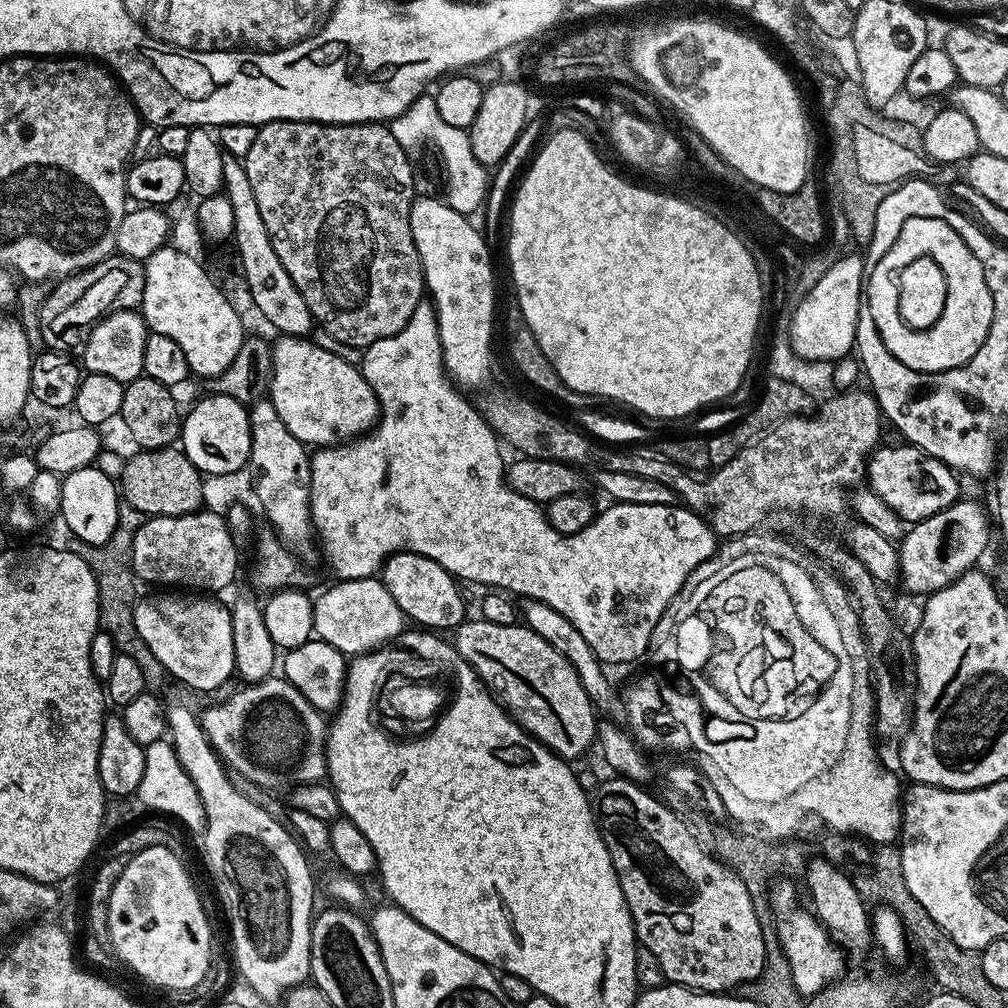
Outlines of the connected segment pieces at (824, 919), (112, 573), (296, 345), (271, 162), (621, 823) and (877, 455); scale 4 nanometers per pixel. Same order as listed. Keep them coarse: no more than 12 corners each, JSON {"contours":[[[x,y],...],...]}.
{"contours":[[[808,861],[811,911],[845,953],[872,940],[870,912],[853,877]],[[121,503],[105,544],[77,543],[98,586],[100,628],[152,686],[166,673],[136,636],[134,534],[145,516]],[[311,339],[272,344],[270,399],[306,446],[377,423],[359,367]],[[384,122],[242,157],[313,321],[366,349],[426,296]],[[647,787],[595,789],[665,981],[731,993],[766,946],[742,879]],[[913,444],[877,447],[866,484],[905,522],[961,499],[957,473]]]}

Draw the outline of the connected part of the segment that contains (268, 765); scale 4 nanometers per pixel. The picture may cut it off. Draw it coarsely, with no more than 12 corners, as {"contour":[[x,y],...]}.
{"contour":[[280,674],[202,712],[237,777],[328,774],[325,713]]}

